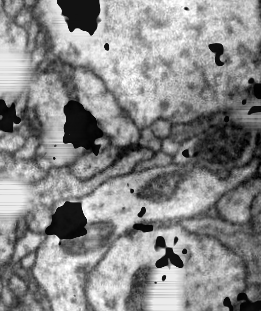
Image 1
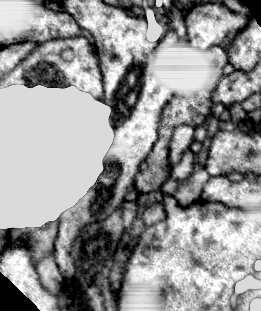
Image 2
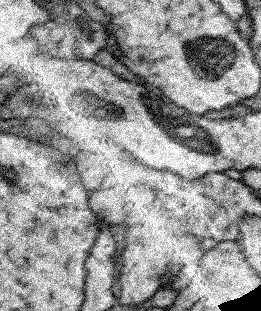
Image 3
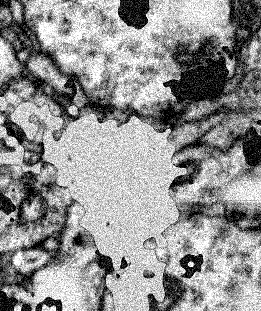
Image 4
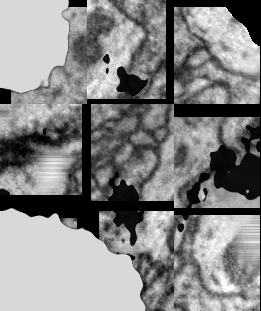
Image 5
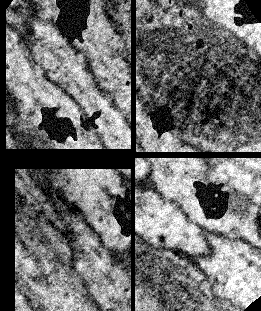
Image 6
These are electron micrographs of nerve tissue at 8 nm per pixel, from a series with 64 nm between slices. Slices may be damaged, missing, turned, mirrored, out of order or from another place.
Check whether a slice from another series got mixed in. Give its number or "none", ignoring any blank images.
6

